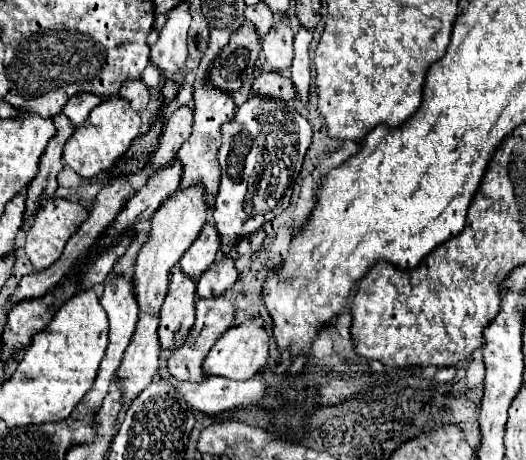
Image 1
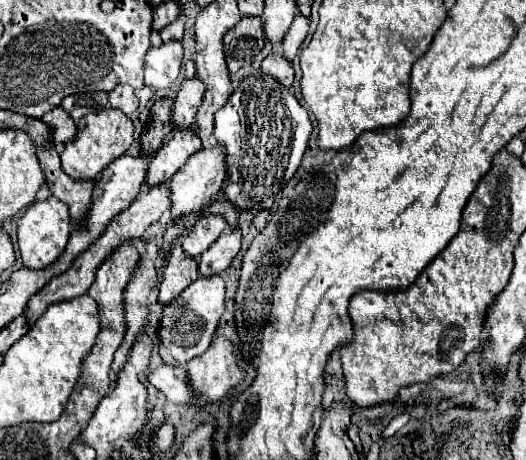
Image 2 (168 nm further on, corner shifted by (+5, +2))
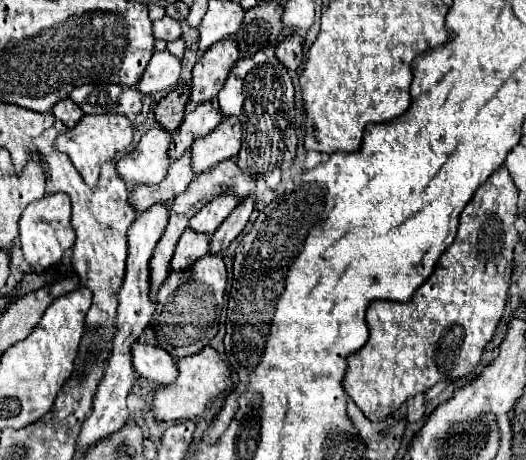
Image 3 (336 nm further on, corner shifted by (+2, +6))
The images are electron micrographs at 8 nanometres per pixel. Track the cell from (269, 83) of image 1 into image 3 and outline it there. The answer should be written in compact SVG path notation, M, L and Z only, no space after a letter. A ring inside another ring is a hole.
M292 34L288 38L284 38L278 46L276 46L276 58L288 68L288 70L296 70L302 64L304 52L304 38L298 34Z

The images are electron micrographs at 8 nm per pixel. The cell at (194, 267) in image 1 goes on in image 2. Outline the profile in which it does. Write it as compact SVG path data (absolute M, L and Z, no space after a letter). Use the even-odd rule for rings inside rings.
M203 216L195 228L191 228L191 236L181 240L181 246L189 258L199 258L227 228L227 222L221 216Z

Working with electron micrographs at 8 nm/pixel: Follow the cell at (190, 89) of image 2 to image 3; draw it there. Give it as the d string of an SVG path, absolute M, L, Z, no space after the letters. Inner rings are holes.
M220 40L212 44L206 54L196 62L192 70L192 104L202 104L206 100L214 100L232 68L232 64L240 58L238 44L234 40Z

